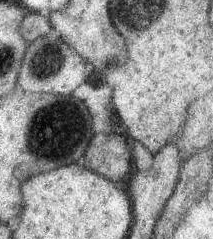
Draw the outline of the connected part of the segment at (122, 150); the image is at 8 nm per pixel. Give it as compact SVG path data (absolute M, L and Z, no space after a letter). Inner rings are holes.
M121 132L95 133L81 163L121 185L123 178L131 172L132 155L128 142L129 139Z

